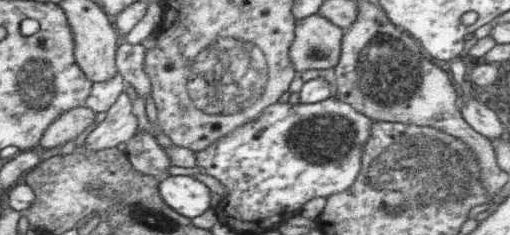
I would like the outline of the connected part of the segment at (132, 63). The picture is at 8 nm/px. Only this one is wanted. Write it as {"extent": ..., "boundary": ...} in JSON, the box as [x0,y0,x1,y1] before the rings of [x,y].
{"extent":[115,42,152,98],"boundary":[[[120,42],[117,47],[115,64],[120,76],[124,78],[128,86],[136,90],[136,95],[147,98],[152,95],[152,87],[149,78],[143,68],[145,62],[145,48],[142,44],[128,44]]]}

